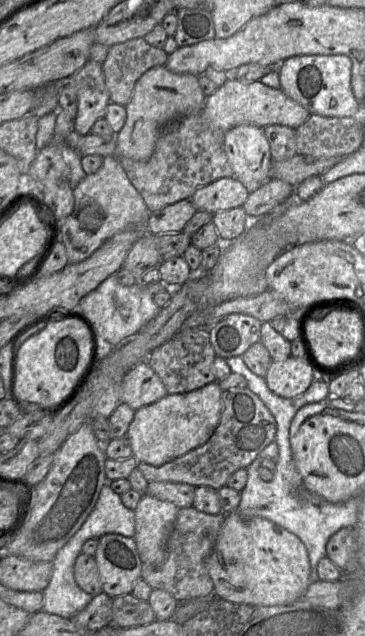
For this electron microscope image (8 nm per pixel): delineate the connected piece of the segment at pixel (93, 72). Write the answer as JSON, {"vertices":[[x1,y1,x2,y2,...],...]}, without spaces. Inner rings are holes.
{"vertices":[[88,60,68,80,76,89,78,109,73,130,81,136,91,133,94,123,105,116,110,101,102,63]]}

